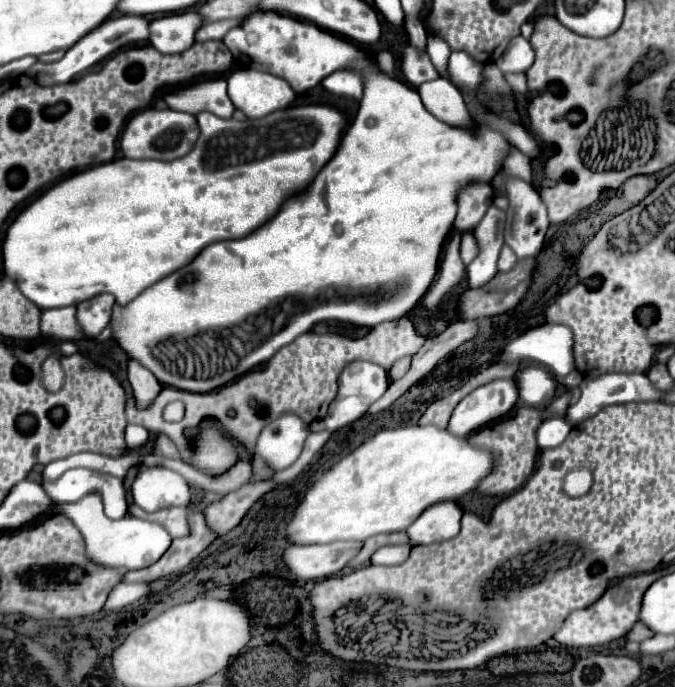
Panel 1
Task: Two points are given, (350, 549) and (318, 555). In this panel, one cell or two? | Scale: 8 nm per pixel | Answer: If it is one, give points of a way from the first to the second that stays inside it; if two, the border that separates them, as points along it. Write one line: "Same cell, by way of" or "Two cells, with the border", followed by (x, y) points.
Same cell, by way of (334, 547)

